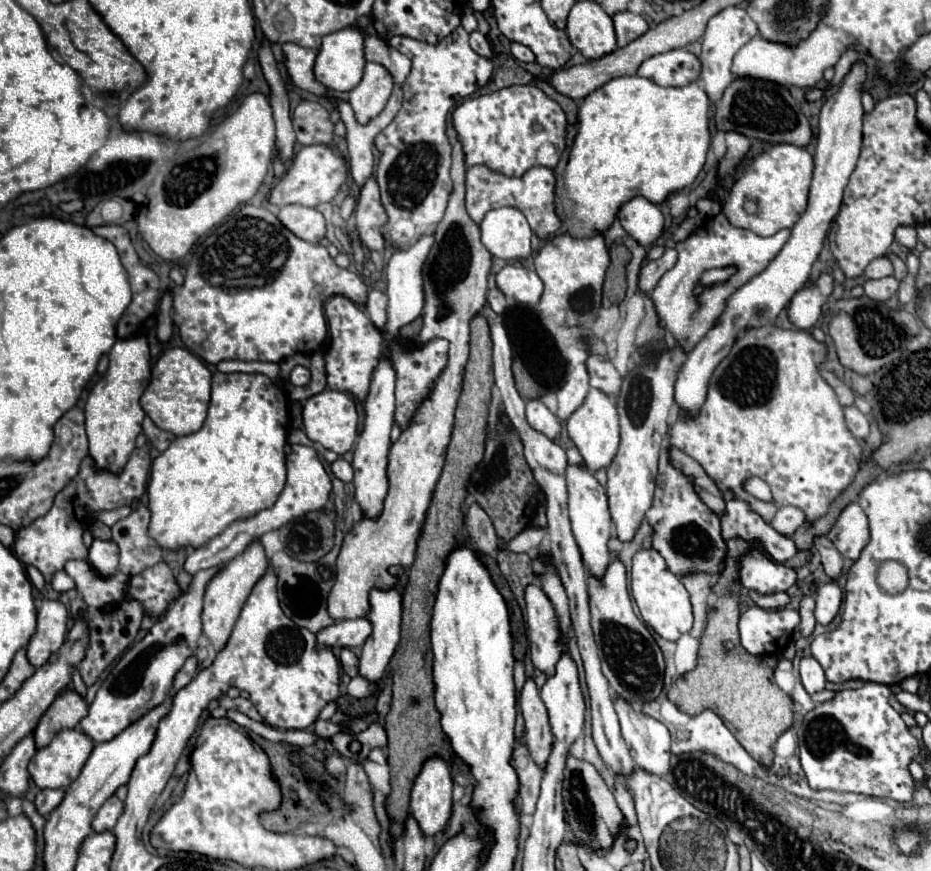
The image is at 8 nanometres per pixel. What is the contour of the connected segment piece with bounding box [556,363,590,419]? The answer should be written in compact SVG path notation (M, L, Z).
M580 363L570 375L568 381L564 383L564 387L558 391L558 411L556 415L560 419L568 419L586 399L586 393L590 391L590 377L588 377L588 369L586 363Z

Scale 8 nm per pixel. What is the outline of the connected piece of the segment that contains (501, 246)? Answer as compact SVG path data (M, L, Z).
M500 207L486 213L480 223L484 247L498 259L526 259L530 249L530 225L514 207Z

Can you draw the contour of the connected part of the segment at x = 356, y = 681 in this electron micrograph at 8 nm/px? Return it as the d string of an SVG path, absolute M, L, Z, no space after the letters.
M362 675L352 677L352 681L348 683L348 695L358 697L358 699L360 697L370 697L374 691L376 691L376 683L366 681L366 677L362 677Z

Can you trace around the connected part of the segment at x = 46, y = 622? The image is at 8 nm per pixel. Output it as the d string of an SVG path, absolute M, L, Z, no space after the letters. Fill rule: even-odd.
M44 599L38 613L38 627L28 643L28 659L34 667L42 667L52 653L56 653L66 637L68 609L60 601Z

